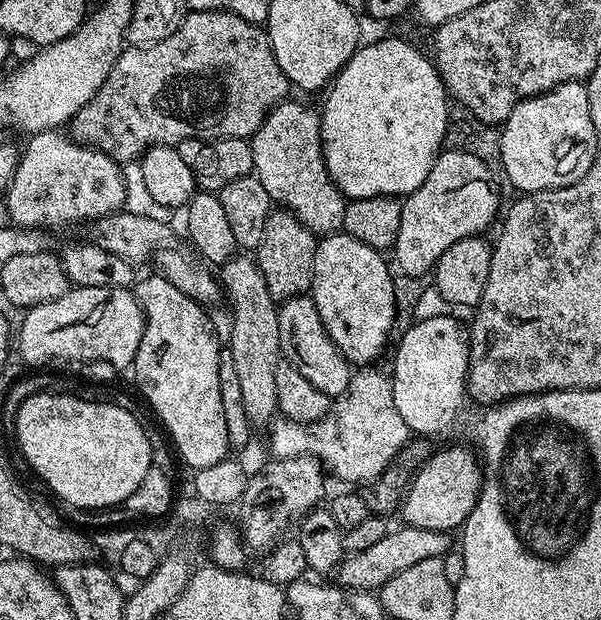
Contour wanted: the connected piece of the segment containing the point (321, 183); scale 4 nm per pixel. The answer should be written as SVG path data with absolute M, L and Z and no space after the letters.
M293 99L281 101L271 109L262 126L249 138L249 143L253 176L260 179L271 202L287 209L315 235L341 230L347 198L328 175L326 157L322 153L322 119L317 108L309 109Z

